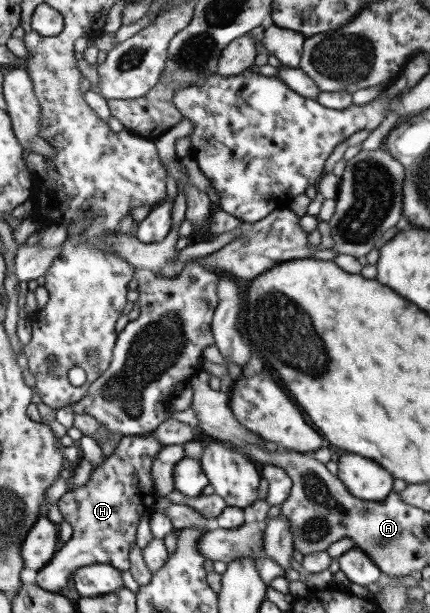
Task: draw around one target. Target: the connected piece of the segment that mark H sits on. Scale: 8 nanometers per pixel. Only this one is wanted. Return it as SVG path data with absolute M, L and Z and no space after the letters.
M142 432L142 434L121 436L118 444L104 462L96 465L90 474L89 480L81 487L65 490L61 497L56 501L57 507L64 521L71 526L71 536L62 544L52 558L41 569L36 571L36 577L31 578L38 588L46 590L46 592L59 593L60 588L64 588L68 584L70 574L78 570L78 567L89 564L109 564L116 570L126 570L130 567L128 560L128 551L135 544L134 534L136 532L137 523L140 518L149 518L153 512L152 506L156 497L154 485L151 482L149 471L152 465L152 459L156 457L158 451L164 448L164 444L160 444L154 434L151 432Z

